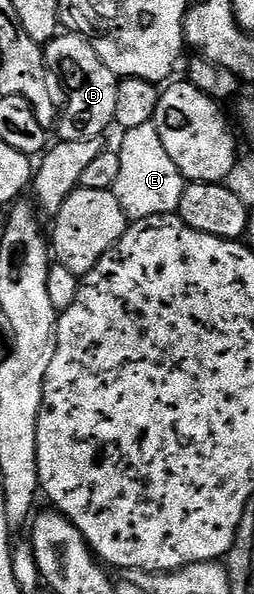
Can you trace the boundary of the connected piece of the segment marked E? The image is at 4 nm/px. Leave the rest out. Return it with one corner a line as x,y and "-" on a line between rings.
154,122
123,131
121,137
123,144
118,144
117,147
121,157
121,170
113,190
128,220
148,219
178,212
185,180
177,165
173,165
173,157
165,153
165,145
161,145
161,137

